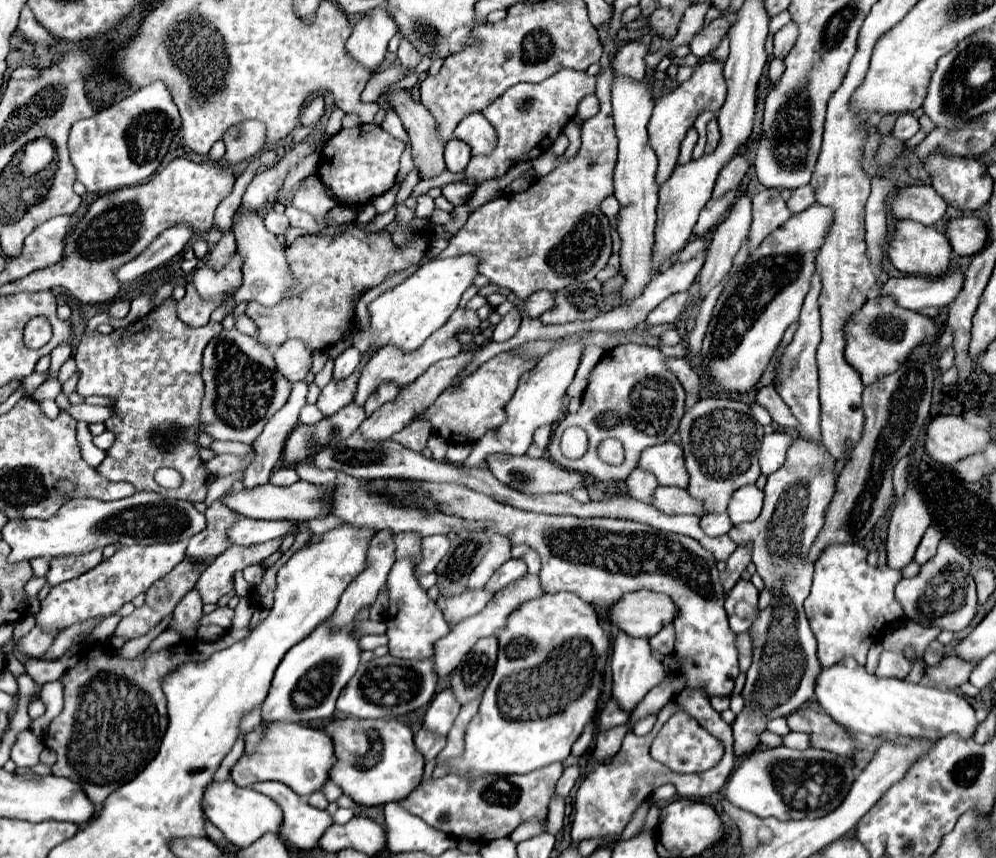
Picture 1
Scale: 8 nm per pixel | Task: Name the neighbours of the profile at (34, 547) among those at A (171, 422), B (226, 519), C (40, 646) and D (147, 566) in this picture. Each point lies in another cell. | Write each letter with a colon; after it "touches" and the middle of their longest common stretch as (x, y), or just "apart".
A: touches (165, 496)
B: touches (203, 529)
C: apart
D: touches (151, 544)

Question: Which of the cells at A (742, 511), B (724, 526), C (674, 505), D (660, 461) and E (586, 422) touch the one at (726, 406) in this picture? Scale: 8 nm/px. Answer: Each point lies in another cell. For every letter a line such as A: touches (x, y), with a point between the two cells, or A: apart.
A: touches (733, 493)
B: touches (715, 513)
C: touches (696, 499)
D: touches (685, 465)
E: touches (680, 420)

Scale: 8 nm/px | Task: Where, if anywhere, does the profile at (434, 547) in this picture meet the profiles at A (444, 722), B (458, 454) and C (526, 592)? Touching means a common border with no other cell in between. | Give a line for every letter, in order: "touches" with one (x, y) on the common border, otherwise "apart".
A: apart
B: apart
C: apart

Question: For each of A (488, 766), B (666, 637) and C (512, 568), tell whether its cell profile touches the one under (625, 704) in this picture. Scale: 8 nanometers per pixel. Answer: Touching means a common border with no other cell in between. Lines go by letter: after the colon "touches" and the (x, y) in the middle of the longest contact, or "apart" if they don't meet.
A: touches (610, 651)
B: touches (649, 644)
C: apart

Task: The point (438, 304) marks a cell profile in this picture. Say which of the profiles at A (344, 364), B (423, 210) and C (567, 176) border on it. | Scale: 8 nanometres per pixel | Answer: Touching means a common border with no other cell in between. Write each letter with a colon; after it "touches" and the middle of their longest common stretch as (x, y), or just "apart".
A: touches (356, 348)
B: apart
C: touches (464, 254)

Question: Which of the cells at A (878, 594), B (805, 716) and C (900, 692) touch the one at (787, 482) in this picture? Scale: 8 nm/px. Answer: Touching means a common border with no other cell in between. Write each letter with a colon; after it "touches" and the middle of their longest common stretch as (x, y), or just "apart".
A: touches (809, 624)
B: touches (796, 710)
C: touches (814, 682)

